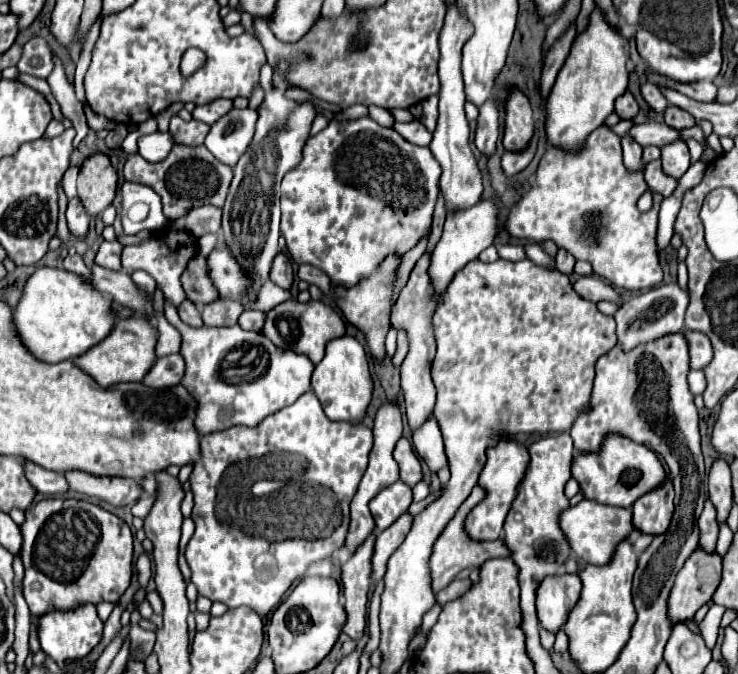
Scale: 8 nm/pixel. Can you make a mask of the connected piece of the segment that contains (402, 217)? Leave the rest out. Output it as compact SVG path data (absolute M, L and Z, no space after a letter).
M370 117L342 123L330 121L324 131L306 141L300 165L284 175L280 185L280 231L286 239L290 259L298 265L308 263L318 267L330 277L332 287L354 287L388 255L402 257L422 237L430 235L440 173L442 169L428 147L408 143L400 133L378 125Z

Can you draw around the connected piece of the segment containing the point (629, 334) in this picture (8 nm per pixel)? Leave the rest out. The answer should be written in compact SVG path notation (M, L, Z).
M676 283L660 285L660 287L654 287L646 293L642 293L642 295L632 297L614 315L618 345L622 347L622 351L630 351L642 343L650 343L664 335L682 331L686 307L688 307L688 291L680 291L680 287Z

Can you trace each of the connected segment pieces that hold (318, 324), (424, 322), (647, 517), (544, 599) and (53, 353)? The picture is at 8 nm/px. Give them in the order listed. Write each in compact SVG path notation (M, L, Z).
M292 299L292 301L284 301L278 307L274 307L272 311L268 311L266 325L264 325L262 333L276 347L302 353L314 365L318 365L322 361L322 357L324 357L324 349L326 349L328 341L332 341L336 337L342 337L346 333L346 325L344 325L342 317L332 307L328 307L326 303L318 303L318 301L300 303L300 301Z
M424 253L420 257L420 261L416 263L416 267L412 269L404 291L400 293L398 301L392 305L392 311L390 311L392 327L396 327L396 329L404 327L408 341L410 341L410 351L400 367L400 373L402 373L402 393L404 393L404 403L406 403L406 419L408 419L408 425L412 431L416 431L416 427L422 427L422 423L428 417L432 417L432 407L436 401L436 389L434 389L434 383L430 377L430 365L432 365L432 359L436 353L436 343L434 343L430 321L432 321L432 311L436 311L438 303L432 299L432 285L430 285L428 273L426 273L428 263L430 263L430 255Z
M666 481L656 491L640 497L632 507L632 525L640 533L662 535L674 513L674 489L670 481Z
M552 575L544 577L536 589L536 611L538 621L544 629L556 633L564 627L568 611L576 605L580 597L580 577L578 575Z
M38 267L26 281L20 301L12 311L14 329L22 345L40 361L60 363L74 359L88 347L100 343L116 323L112 299L84 283L78 275L66 269Z

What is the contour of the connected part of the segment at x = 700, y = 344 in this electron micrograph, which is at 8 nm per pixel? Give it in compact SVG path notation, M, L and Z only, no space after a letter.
M684 329L682 333L684 333L684 337L688 339L690 367L692 367L692 369L702 369L704 363L708 363L708 359L712 359L712 345L710 345L710 339L708 339L704 333L700 333L700 331Z

